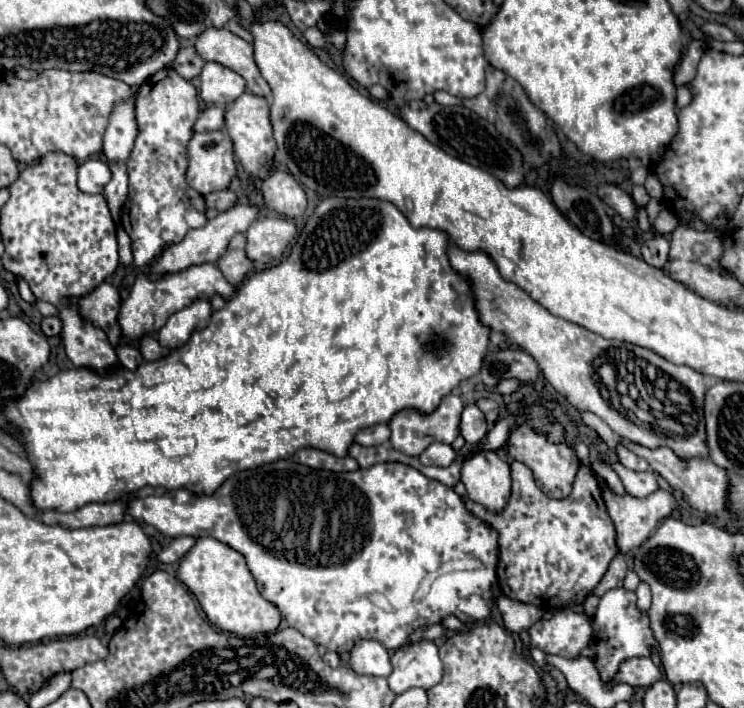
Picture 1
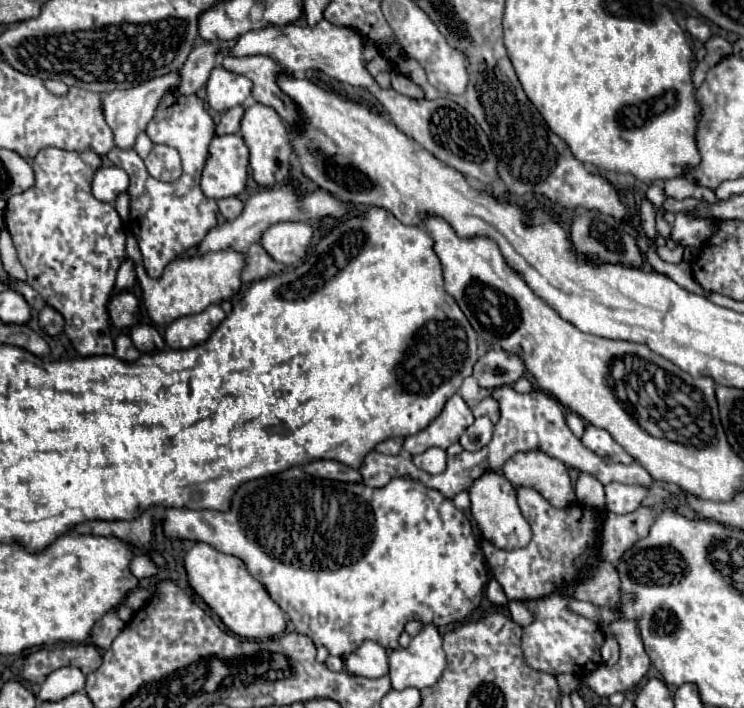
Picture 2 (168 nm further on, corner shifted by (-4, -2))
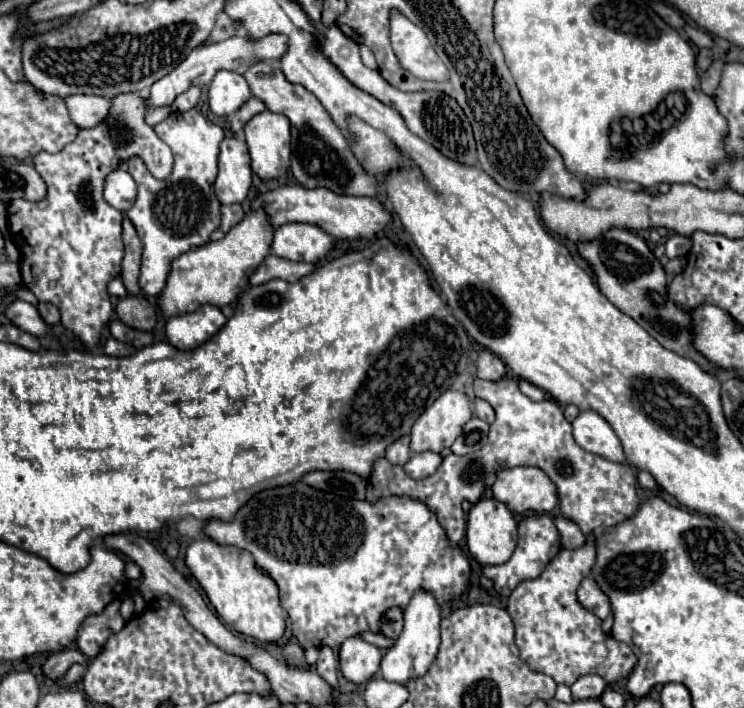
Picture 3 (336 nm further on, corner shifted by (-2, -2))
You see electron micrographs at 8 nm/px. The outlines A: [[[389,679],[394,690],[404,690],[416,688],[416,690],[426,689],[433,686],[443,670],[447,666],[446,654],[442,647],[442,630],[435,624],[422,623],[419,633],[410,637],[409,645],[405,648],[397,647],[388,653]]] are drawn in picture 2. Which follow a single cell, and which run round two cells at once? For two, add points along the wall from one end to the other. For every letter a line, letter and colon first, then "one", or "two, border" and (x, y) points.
A: one

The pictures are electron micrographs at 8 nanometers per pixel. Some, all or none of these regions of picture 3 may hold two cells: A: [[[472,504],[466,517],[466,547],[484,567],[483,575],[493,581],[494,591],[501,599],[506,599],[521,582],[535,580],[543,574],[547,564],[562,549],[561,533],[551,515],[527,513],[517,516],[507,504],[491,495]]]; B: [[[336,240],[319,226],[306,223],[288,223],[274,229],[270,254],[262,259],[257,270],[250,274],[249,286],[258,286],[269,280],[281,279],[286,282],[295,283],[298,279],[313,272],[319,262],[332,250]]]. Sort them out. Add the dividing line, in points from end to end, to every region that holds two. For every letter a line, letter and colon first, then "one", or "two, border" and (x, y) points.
A: two, border (519, 516), (517, 519), (517, 541), (510, 557), (502, 563), (487, 564), (484, 567)
B: two, border (270, 252), (293, 261), (314, 262), (316, 264)

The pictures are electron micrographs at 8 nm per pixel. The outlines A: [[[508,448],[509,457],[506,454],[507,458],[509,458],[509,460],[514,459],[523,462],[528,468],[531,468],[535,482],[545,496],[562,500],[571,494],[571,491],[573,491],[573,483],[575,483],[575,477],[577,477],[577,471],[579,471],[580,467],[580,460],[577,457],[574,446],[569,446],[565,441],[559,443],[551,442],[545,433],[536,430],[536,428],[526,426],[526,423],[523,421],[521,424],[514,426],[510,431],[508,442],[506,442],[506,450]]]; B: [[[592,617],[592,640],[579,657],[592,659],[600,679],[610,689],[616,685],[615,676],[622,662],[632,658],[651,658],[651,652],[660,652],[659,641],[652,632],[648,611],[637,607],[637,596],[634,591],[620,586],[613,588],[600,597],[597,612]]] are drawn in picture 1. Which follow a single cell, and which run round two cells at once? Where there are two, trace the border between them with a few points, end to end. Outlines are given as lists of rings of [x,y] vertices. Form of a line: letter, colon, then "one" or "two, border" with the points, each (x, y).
A: one
B: one

